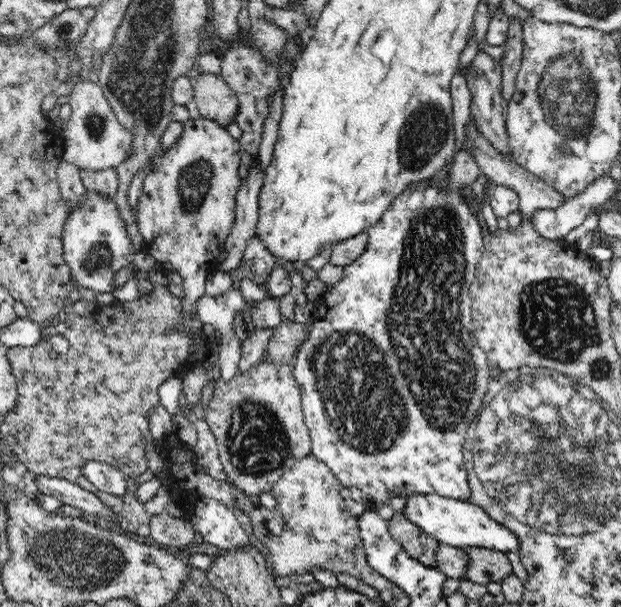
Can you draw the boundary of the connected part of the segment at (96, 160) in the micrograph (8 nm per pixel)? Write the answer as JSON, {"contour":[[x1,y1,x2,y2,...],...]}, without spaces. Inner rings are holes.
{"contour":[[86,75,83,81,73,86,73,92,69,96,72,114,61,134,63,160,85,172,95,173,107,168,116,168,131,155,132,133,120,124,107,98,103,95,103,90,92,83]]}

